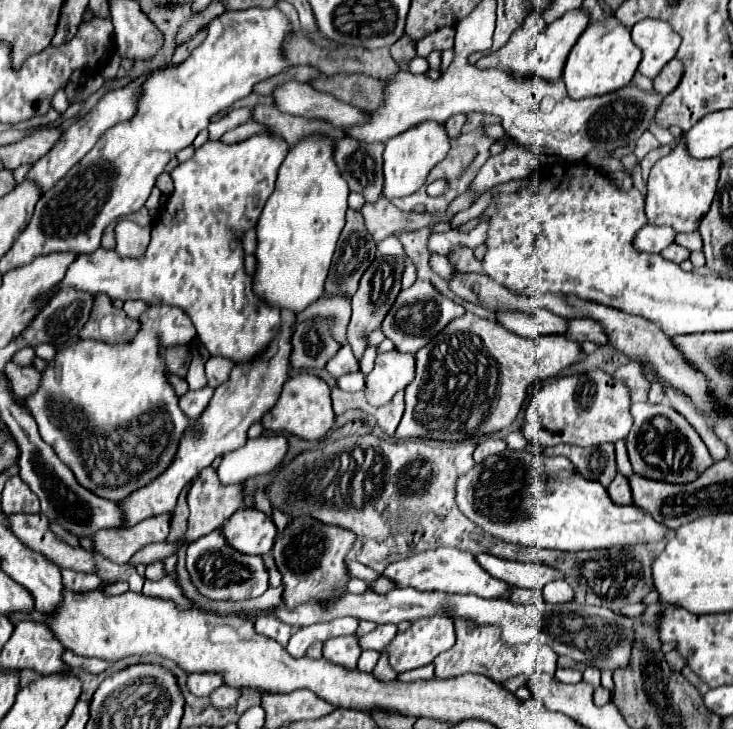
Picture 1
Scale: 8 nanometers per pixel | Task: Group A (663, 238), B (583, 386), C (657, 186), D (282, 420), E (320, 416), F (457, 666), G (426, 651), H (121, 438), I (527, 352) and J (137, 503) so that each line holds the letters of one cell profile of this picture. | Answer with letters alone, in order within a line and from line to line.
A
B
C
D E
F
G
H
I
J

